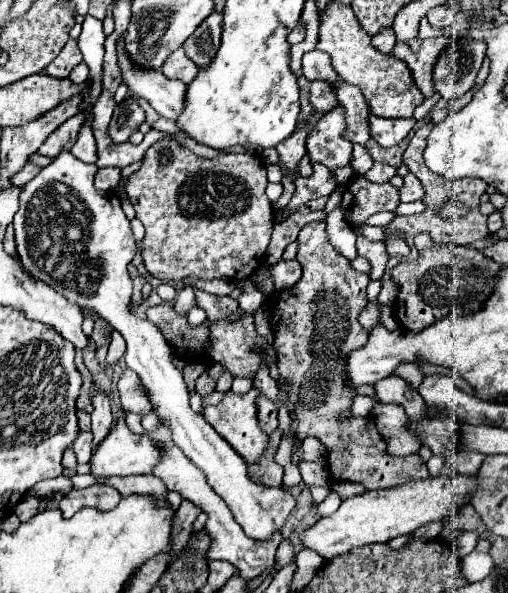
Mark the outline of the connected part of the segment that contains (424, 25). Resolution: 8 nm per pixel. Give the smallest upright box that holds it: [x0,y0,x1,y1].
[419,18,451,38]

